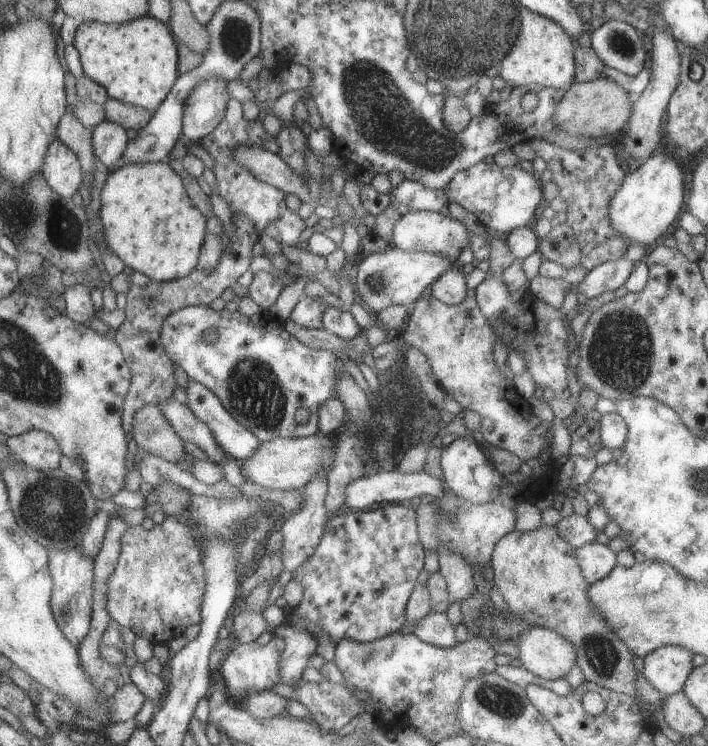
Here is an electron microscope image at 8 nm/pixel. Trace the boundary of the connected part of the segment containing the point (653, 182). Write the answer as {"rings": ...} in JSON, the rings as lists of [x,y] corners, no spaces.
{"rings":[[[666,154],[649,155],[639,167],[632,173],[626,173],[619,188],[612,194],[611,200],[606,206],[609,224],[612,231],[620,236],[629,245],[641,245],[648,249],[653,246],[653,242],[669,228],[675,225],[683,204],[683,173],[685,167],[678,161]]]}

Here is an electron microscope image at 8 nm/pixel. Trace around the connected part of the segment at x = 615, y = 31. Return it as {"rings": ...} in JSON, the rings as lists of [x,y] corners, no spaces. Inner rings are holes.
{"rings":[[[606,19],[597,29],[590,34],[590,47],[595,51],[596,57],[613,70],[634,77],[643,69],[643,60],[647,56],[647,46],[643,44],[643,37],[635,32],[634,28],[625,22],[615,19]]]}

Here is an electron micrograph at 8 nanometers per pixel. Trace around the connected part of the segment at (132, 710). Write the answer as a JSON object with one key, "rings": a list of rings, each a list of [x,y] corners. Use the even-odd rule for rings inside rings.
{"rings":[[[135,683],[122,686],[111,698],[108,698],[108,710],[112,720],[115,723],[133,720],[139,714],[139,709],[145,704],[145,700],[147,700],[146,694],[143,694]]]}

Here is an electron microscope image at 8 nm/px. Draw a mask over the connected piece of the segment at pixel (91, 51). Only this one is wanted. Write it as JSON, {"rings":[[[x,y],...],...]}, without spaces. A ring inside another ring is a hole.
{"rings":[[[152,15],[123,24],[87,21],[78,25],[73,44],[80,52],[87,77],[107,88],[111,99],[154,113],[179,80],[179,40],[170,26]]]}

